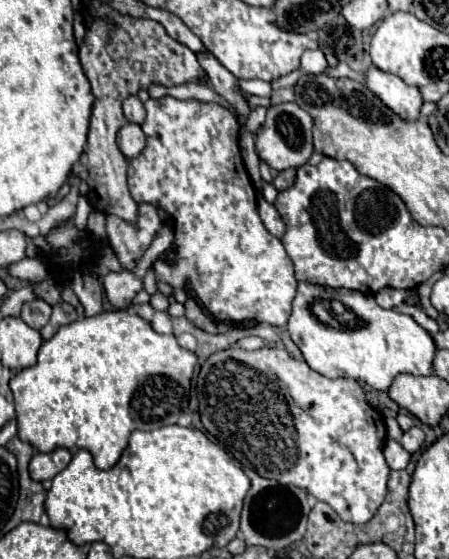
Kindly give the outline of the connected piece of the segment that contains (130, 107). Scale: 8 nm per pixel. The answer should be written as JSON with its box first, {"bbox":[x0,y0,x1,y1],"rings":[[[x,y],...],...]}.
{"bbox":[122,95,146,123],"rings":[[[136,95],[128,97],[128,99],[122,103],[122,107],[124,107],[124,117],[126,117],[130,123],[142,123],[142,121],[146,119],[144,105],[142,105],[142,101],[140,101]]]}

